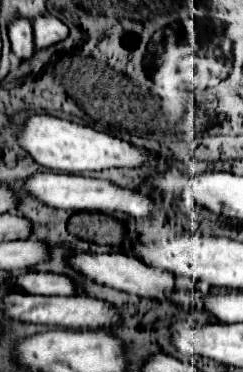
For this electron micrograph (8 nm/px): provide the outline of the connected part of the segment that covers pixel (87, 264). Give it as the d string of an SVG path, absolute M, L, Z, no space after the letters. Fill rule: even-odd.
M121 252L101 254L101 256L79 254L79 256L71 258L71 266L99 284L107 284L111 288L119 288L129 294L137 294L137 296L145 296L145 298L157 298L157 296L177 290L177 276L171 276L171 272L165 272L163 268L149 268L149 266L141 264L141 260L133 260L133 256L121 256Z

